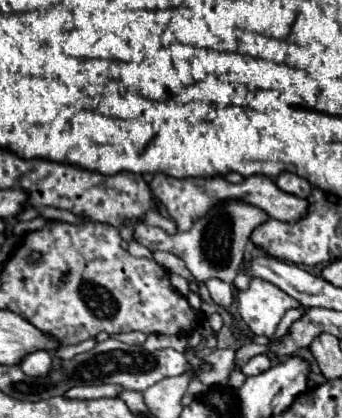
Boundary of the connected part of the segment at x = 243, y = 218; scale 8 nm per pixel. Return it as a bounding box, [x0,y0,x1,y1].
[134,200,268,284]

